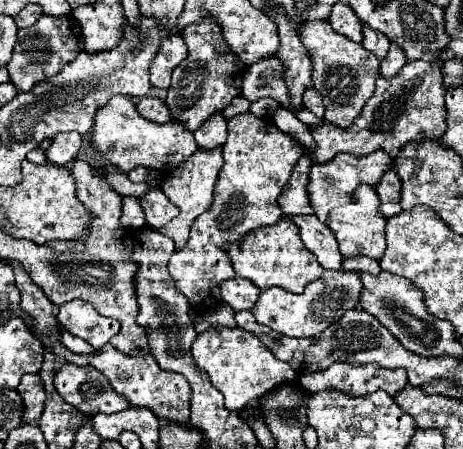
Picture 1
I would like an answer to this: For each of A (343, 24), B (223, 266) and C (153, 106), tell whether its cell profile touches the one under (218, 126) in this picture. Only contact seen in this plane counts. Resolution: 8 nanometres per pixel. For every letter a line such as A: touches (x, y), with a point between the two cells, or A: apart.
A: apart
B: touches (227, 132)
C: apart

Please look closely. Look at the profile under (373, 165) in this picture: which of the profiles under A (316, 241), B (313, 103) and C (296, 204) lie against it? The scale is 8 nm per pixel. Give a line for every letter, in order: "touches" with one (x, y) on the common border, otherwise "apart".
A: touches (319, 220)
B: apart
C: touches (308, 193)

